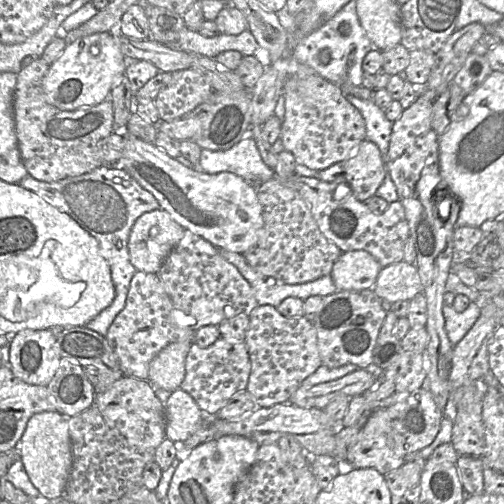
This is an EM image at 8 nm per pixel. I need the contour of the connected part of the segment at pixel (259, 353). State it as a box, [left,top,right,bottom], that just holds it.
[245,305,322,408]

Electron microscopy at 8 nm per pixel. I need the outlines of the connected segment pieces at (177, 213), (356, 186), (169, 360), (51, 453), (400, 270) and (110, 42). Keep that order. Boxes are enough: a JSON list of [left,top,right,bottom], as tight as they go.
[[104,131,263,255],[316,139,386,202],[147,343,191,392],[15,411,72,500],[373,260,424,303],[43,31,125,110]]

